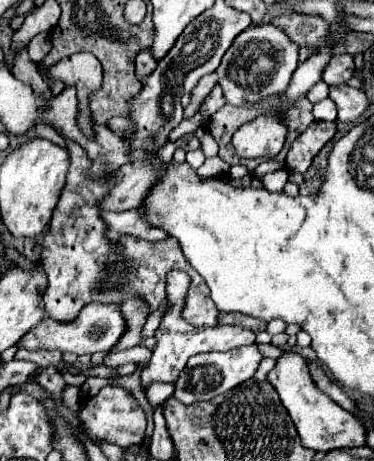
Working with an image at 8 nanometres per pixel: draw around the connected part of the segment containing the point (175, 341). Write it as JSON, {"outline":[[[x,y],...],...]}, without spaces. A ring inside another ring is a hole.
{"outline":[[[170,271],[168,273],[168,281],[166,281],[166,293],[170,297],[170,311],[164,315],[160,327],[156,329],[156,347],[154,347],[154,355],[150,359],[150,363],[140,371],[140,379],[142,379],[142,389],[148,389],[150,383],[154,381],[162,381],[162,383],[174,383],[174,377],[178,377],[178,373],[186,367],[186,361],[196,355],[196,353],[208,353],[208,351],[230,351],[242,345],[252,345],[254,343],[254,333],[250,329],[242,329],[236,325],[220,325],[220,327],[194,327],[190,323],[186,323],[180,315],[182,305],[184,305],[184,297],[186,297],[186,289],[190,285],[190,277],[186,277],[186,273],[182,271]]]}

